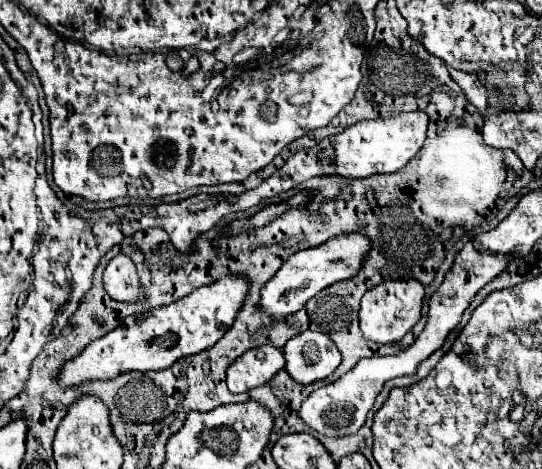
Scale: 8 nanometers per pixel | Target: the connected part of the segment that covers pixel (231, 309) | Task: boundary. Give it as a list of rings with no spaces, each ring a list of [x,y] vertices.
[[[224,275],[216,283],[198,287],[168,307],[130,315],[114,331],[90,343],[74,361],[64,363],[58,383],[60,387],[72,387],[88,379],[112,379],[126,371],[160,371],[180,357],[200,353],[232,327],[248,291],[250,281],[246,275]]]

